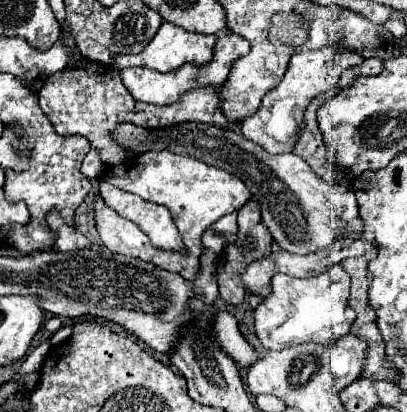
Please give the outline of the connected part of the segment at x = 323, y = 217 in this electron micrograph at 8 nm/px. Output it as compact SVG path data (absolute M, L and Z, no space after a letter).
M124 122L122 126L114 128L114 142L124 146L132 154L170 150L176 154L192 156L196 160L202 160L202 162L212 164L216 168L222 168L230 174L236 174L248 186L248 190L252 192L256 202L262 204L260 210L262 210L264 224L268 226L268 230L276 238L278 246L288 250L288 252L310 254L310 252L318 252L318 250L330 246L336 238L340 238L340 234L336 234L336 220L348 222L348 226L354 230L354 234L348 234L346 238L360 238L360 234L364 230L364 224L358 216L356 196L354 196L354 190L350 186L332 184L328 180L316 176L312 172L312 168L296 154L268 154L262 146L256 146L254 142L242 138L242 134L238 130L226 130L226 128L218 128L218 126L210 126L210 124L202 124L202 122L182 122L182 124L168 126L168 128L144 128L144 126Z

